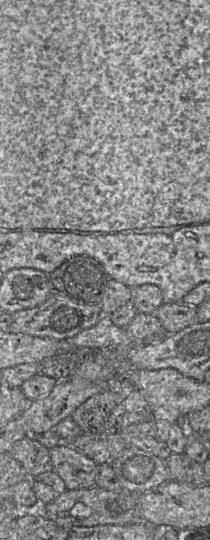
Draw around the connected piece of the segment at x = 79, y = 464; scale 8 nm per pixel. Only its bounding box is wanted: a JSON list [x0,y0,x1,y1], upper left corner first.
[50,442,97,490]

